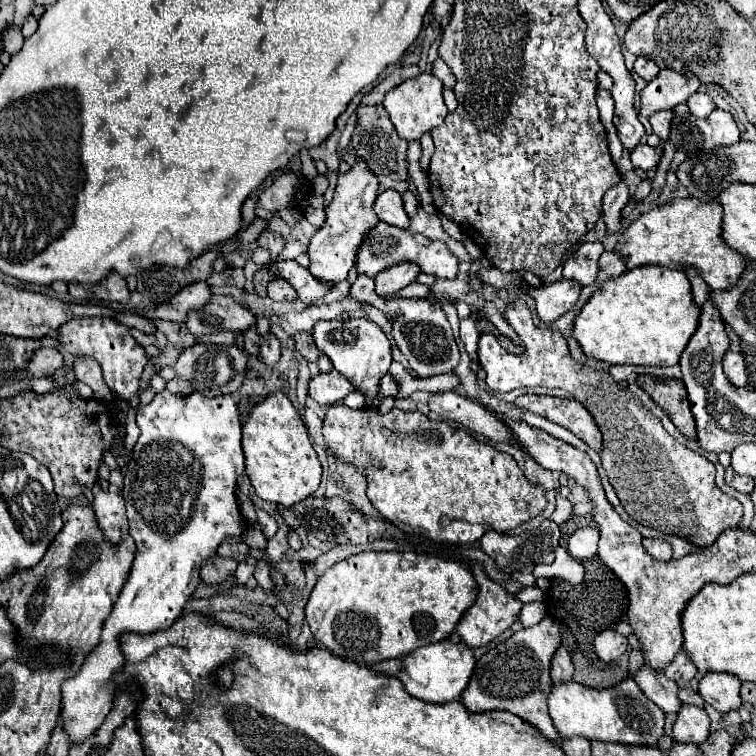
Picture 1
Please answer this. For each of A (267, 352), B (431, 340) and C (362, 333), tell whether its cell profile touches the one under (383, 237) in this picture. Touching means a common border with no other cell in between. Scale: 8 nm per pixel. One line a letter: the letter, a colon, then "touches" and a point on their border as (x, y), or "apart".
A: apart
B: touches (366, 274)
C: apart

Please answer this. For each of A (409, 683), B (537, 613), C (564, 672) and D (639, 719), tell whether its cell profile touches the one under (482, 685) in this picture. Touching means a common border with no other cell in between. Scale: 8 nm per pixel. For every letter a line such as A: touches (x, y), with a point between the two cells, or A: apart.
A: touches (468, 680)
B: touches (536, 623)
C: touches (550, 664)
D: touches (550, 715)

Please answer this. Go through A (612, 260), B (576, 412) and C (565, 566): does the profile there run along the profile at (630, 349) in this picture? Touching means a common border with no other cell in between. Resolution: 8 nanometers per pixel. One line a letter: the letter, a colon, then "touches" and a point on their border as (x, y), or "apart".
A: touches (619, 274)
B: apart
C: apart

